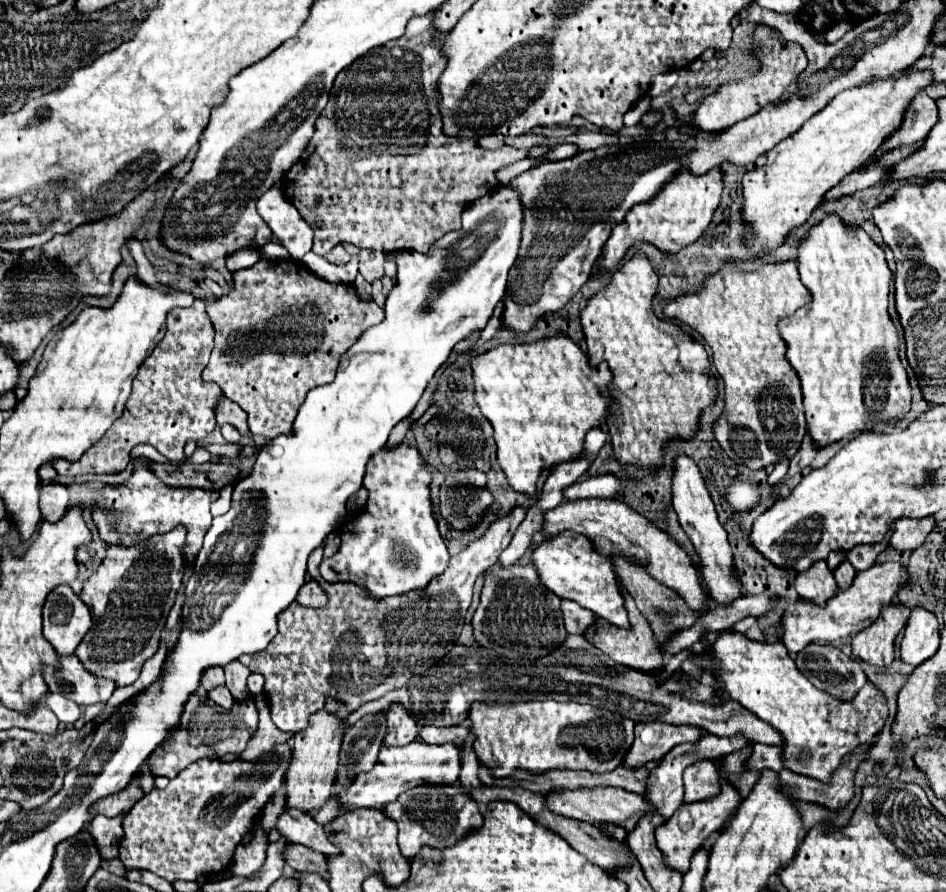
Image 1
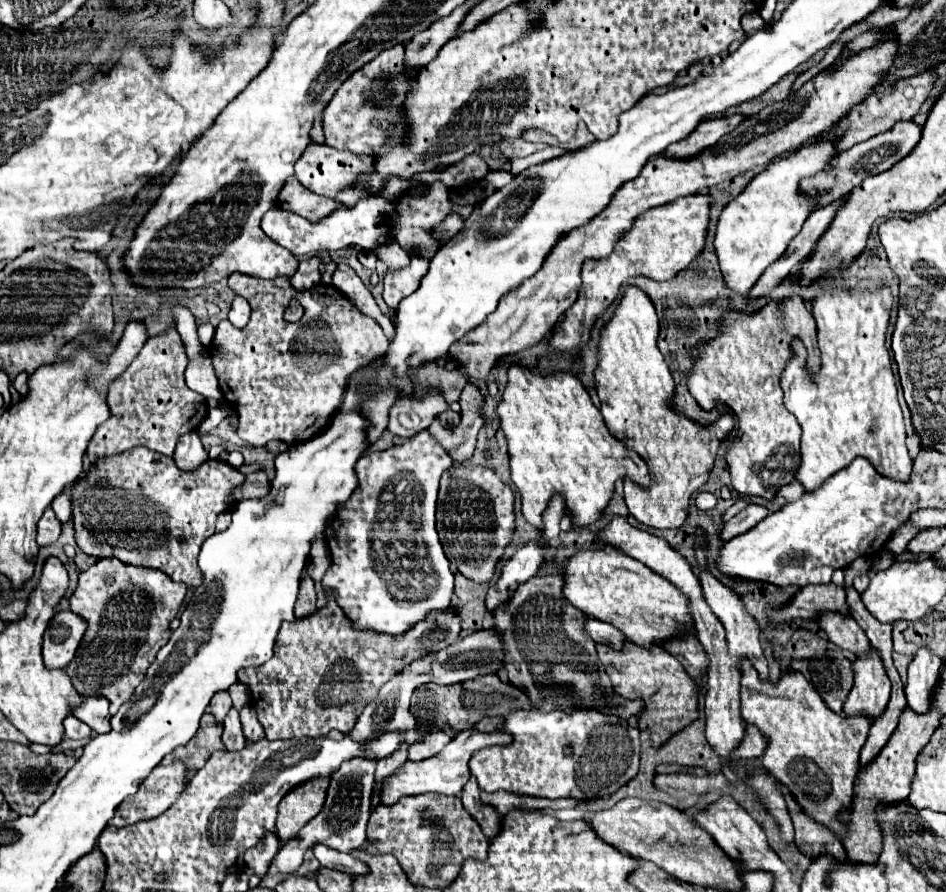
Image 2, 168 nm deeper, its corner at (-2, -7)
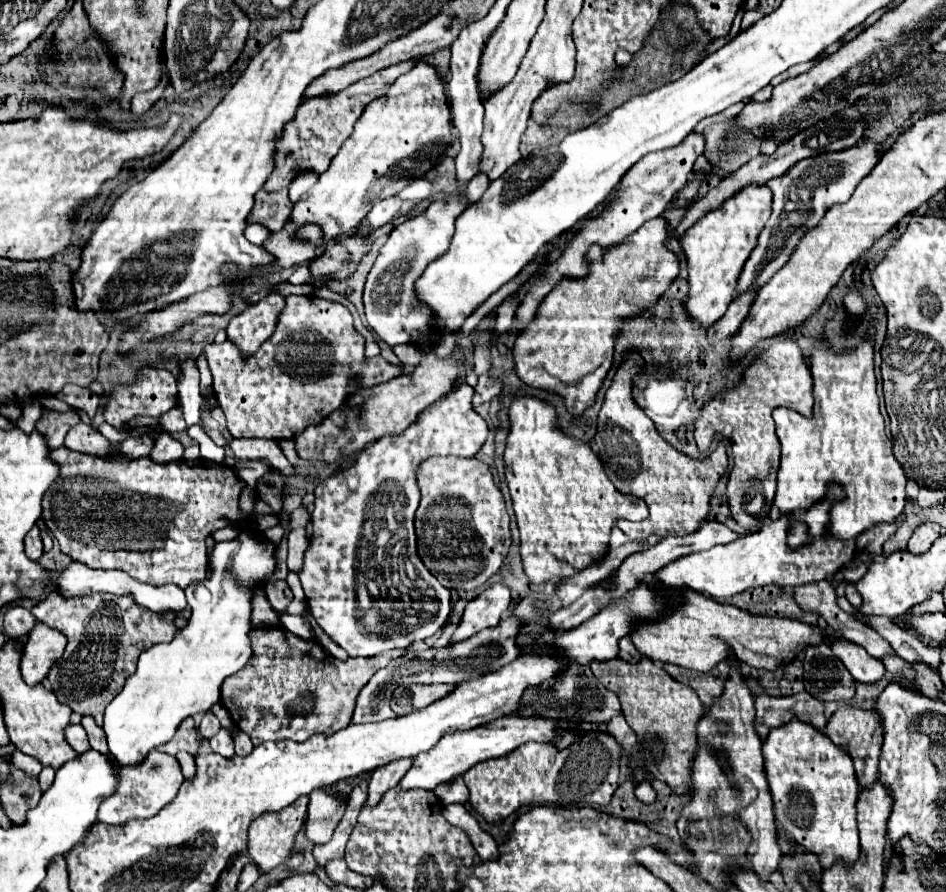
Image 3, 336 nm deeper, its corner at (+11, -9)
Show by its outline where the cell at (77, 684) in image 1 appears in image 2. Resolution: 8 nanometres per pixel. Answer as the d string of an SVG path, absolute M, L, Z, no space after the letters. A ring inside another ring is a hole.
M82 698L82 704L74 710L74 716L86 722L98 734L110 732L108 704L102 698Z

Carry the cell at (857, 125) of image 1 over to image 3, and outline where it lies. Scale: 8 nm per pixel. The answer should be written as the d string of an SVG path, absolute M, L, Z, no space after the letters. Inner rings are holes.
M745 186L733 198L727 198L721 210L711 210L683 234L681 242L689 262L687 310L691 318L711 326L727 312L727 306L733 300L733 290L737 288L737 278L753 252L753 246L757 246L757 234L769 220L771 202L773 192L769 186Z

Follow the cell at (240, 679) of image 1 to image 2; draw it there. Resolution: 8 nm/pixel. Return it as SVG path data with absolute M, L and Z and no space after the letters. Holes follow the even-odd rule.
M244 706L240 710L240 720L242 720L242 728L244 728L244 736L248 742L258 742L262 740L266 734L264 734L264 728L262 724L258 722L258 718L254 716L254 710L250 706Z

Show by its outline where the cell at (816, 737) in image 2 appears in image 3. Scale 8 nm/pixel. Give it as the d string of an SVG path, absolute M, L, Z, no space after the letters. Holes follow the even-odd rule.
M791 718L787 724L771 728L767 740L763 742L765 774L769 780L773 796L773 812L779 828L783 828L795 842L803 844L809 852L821 858L821 866L829 868L837 858L853 864L859 856L859 832L857 832L857 812L855 802L859 796L857 774L853 770L853 760L849 758L845 746L837 746L827 734L819 732L815 726Z

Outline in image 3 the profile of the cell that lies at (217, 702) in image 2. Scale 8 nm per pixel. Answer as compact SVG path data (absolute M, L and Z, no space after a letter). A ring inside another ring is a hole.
M207 710L205 714L203 714L203 718L201 718L201 724L199 724L199 732L201 732L201 736L203 738L211 738L211 736L215 736L217 734L217 730L219 730L219 718L211 712L211 710Z

